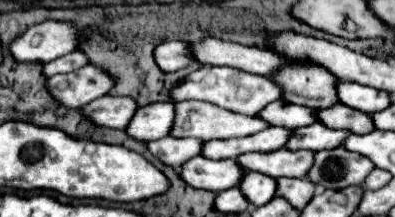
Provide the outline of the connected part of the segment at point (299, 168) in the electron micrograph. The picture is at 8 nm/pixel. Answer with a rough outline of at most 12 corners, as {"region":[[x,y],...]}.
{"region":[[315,151],[247,153],[245,171],[269,177],[305,177]]}

